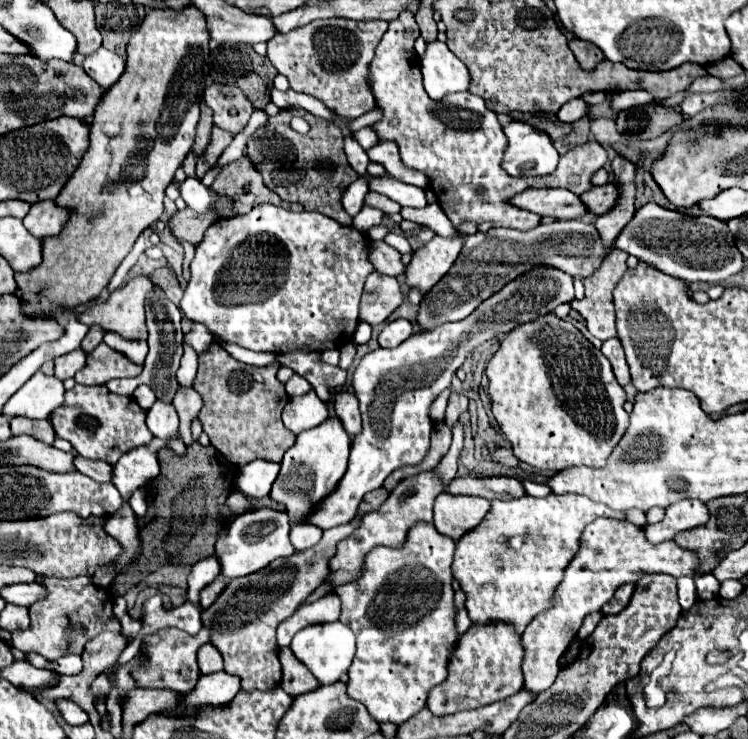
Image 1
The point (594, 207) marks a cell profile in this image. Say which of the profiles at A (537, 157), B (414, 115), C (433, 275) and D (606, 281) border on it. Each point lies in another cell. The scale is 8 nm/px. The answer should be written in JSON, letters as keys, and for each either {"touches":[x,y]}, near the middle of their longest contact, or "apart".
{"A":"apart","B":{"touches":[587,190]},"C":"apart","D":"apart"}

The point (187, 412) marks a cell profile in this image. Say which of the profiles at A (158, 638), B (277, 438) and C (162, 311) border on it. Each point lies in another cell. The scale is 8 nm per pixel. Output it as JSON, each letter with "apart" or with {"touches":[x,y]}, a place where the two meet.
{"A":"apart","B":{"touches":[201,399]},"C":{"touches":[174,394]}}

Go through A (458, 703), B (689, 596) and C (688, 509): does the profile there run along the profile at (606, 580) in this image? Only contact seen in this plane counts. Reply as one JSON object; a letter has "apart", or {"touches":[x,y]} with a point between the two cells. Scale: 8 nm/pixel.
{"A":{"touches":[522,661]},"B":{"touches":[685,575]},"C":{"touches":[653,542]}}

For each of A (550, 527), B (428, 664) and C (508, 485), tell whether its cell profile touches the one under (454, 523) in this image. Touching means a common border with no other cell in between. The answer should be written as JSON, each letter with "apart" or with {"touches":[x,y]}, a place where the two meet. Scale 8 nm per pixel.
{"A":{"touches":[478,525]},"B":{"touches":[442,533]},"C":{"touches":[468,494]}}

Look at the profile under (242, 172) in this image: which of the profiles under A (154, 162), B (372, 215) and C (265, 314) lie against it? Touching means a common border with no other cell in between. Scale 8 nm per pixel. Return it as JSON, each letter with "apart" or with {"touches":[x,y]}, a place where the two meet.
{"A":"apart","B":"apart","C":{"touches":[273,205]}}

